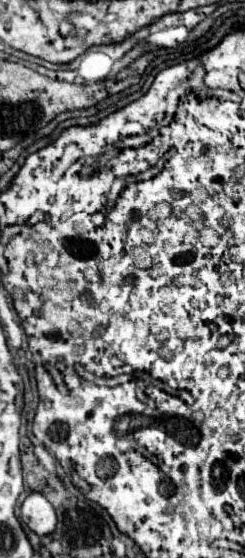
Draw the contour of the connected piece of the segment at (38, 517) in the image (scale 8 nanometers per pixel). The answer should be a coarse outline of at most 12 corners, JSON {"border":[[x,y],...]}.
{"border":[[41,493],[23,501],[21,519],[37,535],[57,527],[55,507]]}

